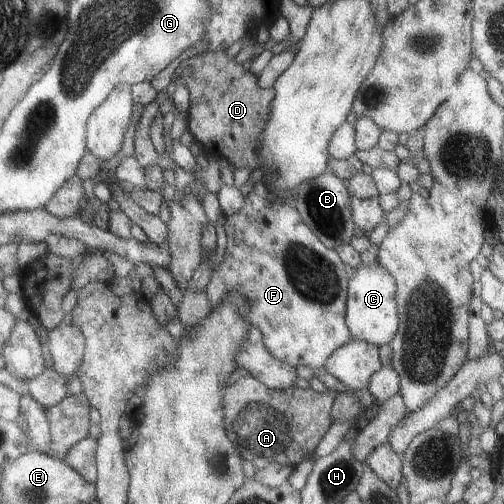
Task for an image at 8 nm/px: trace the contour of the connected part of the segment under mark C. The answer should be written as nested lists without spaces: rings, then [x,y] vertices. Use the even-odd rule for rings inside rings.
[[[377,260],[373,264],[359,264],[355,274],[349,278],[348,311],[346,320],[353,339],[370,342],[375,346],[389,345],[400,330],[401,319],[397,304],[397,283]]]

